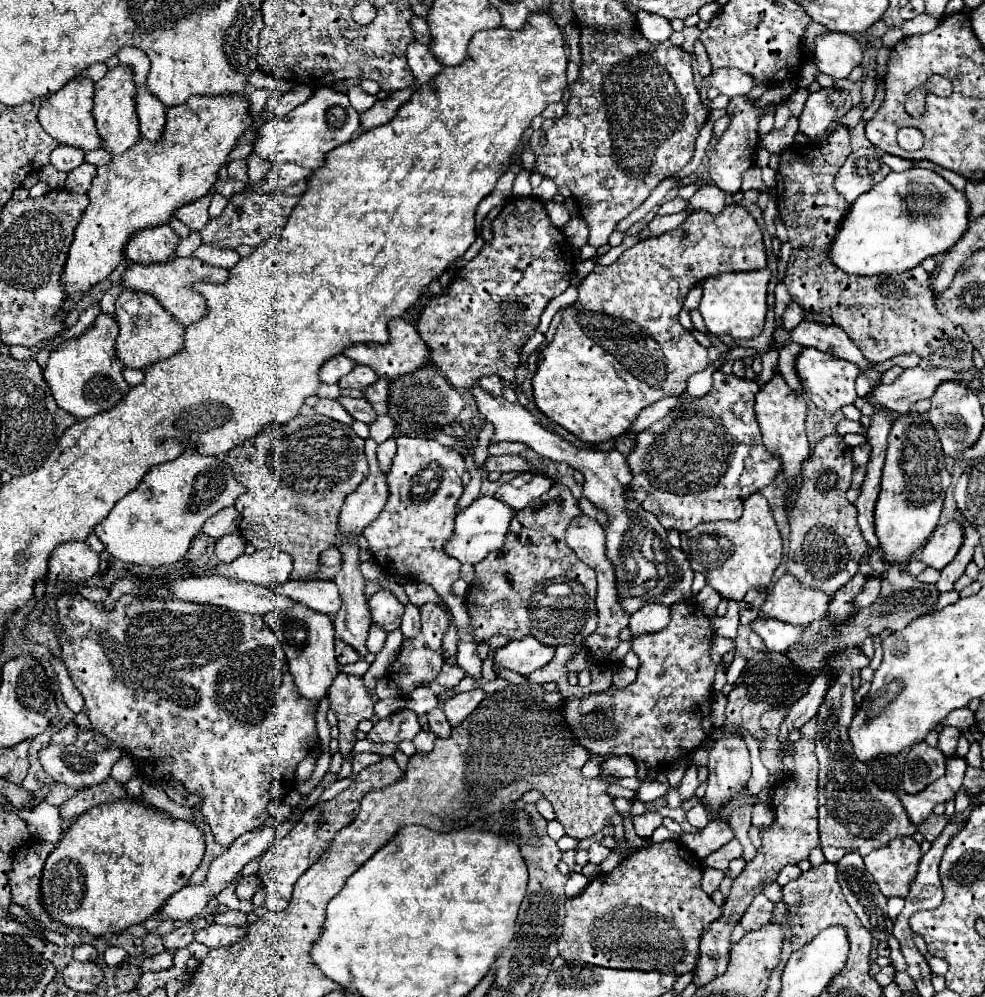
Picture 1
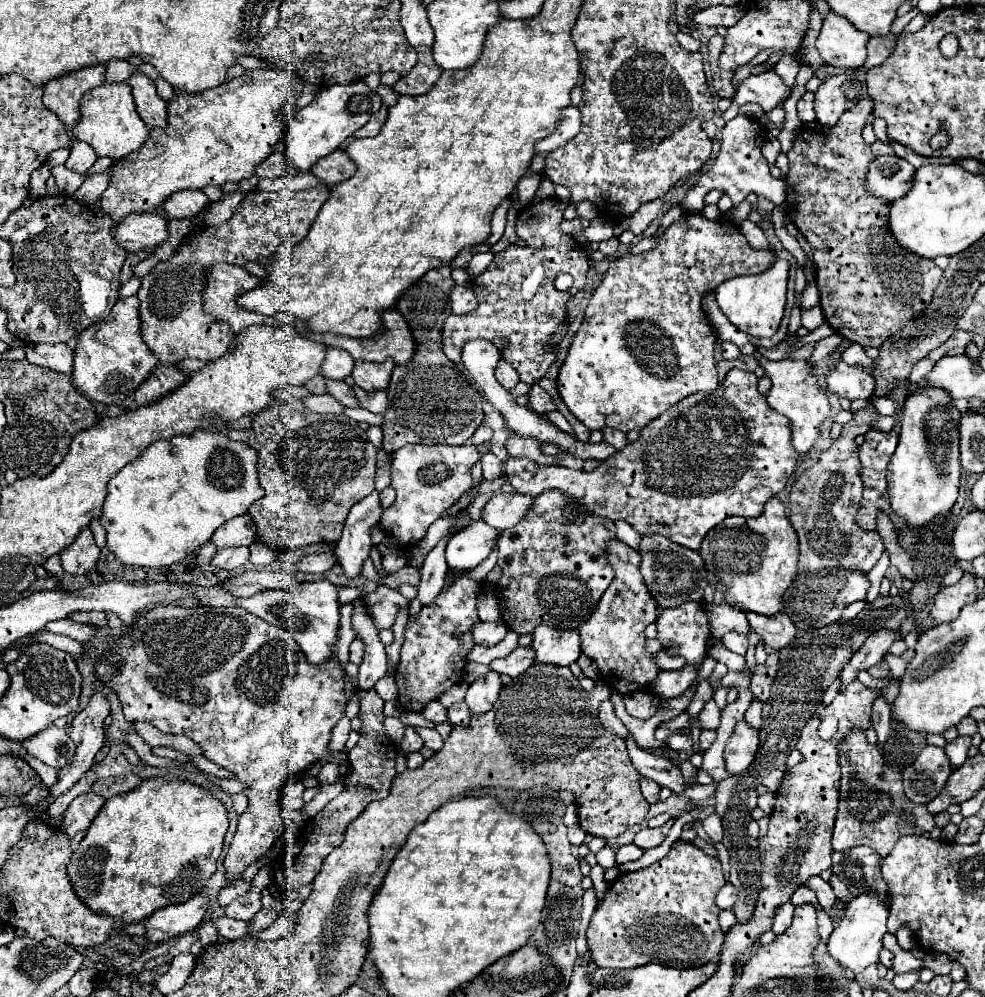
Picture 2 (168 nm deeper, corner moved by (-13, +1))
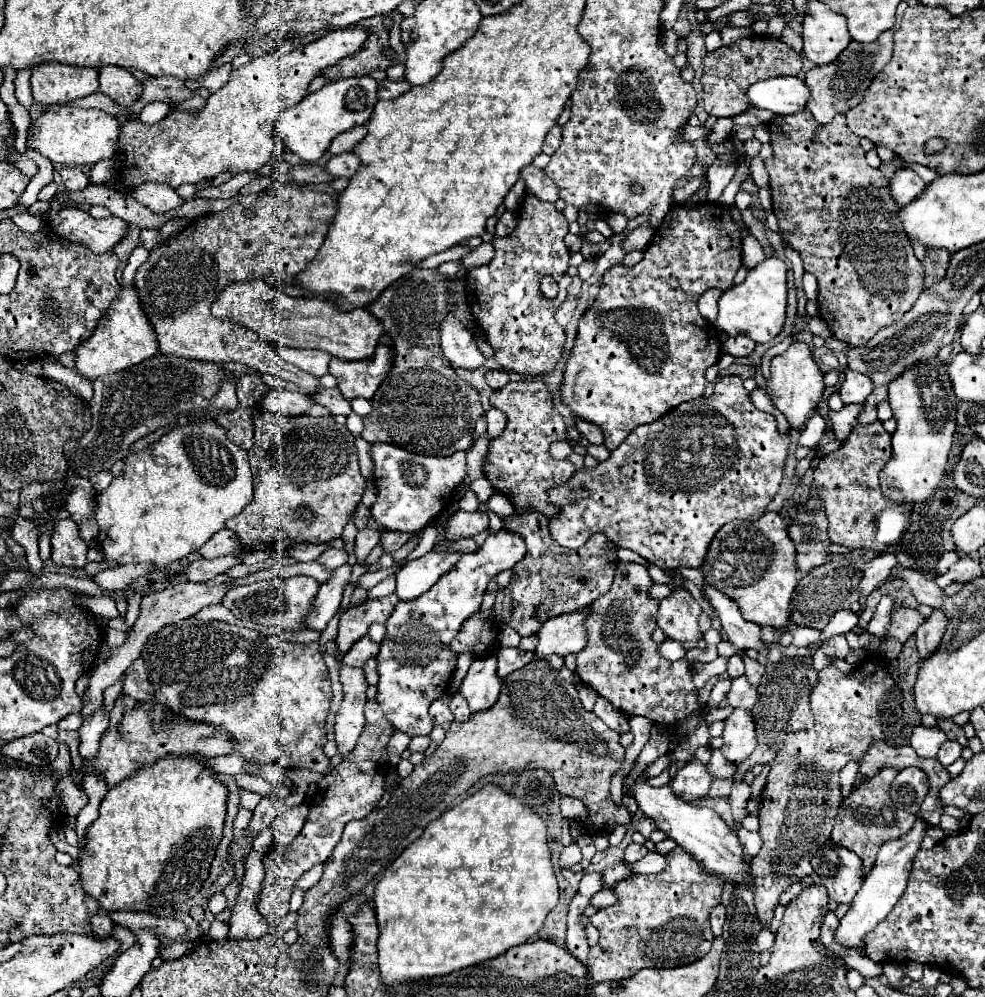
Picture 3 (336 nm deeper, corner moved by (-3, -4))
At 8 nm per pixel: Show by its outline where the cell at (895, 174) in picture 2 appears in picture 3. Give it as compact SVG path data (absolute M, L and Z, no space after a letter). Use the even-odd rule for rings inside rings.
M899 169L891 179L891 191L901 207L915 201L925 191L925 187L927 183L911 169Z

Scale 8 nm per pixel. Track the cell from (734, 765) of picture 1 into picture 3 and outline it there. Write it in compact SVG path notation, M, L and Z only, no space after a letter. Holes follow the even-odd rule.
M735 709L725 721L721 753L727 757L727 761L739 765L753 753L755 747L757 737L753 713L749 709Z

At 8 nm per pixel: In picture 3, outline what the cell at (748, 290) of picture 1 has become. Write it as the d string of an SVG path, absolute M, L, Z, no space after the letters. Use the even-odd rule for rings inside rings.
M769 257L761 265L751 269L741 285L731 287L721 295L719 317L715 325L727 335L747 335L755 343L769 343L783 331L785 315L787 315L787 265L777 257Z

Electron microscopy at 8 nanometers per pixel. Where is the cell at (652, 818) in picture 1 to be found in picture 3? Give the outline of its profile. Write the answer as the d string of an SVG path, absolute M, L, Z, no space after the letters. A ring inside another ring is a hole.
M631 843L631 845L625 849L625 857L623 857L623 861L627 861L627 863L635 863L635 861L643 859L647 853L649 853L649 851L647 851L647 847L645 847L645 845Z

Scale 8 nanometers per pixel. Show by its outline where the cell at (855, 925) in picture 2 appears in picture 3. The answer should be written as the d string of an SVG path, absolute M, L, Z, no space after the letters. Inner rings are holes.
M917 813L917 821L911 827L911 831L907 835L903 835L901 839L891 839L887 843L883 843L877 861L871 869L871 873L865 877L863 887L859 889L859 893L853 899L853 907L849 909L849 913L841 919L839 929L835 931L835 939L845 945L845 947L855 947L855 949L863 949L861 941L863 937L877 927L879 921L883 921L887 917L887 913L895 907L895 903L899 901L899 897L905 893L907 887L907 879L913 867L913 859L917 855L917 851L921 849L921 841L925 837L929 823L923 821L923 817Z

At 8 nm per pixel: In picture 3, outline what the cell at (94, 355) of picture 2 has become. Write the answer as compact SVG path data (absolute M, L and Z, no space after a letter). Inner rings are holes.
M121 285L119 295L111 301L109 309L99 319L93 335L77 347L75 363L77 363L77 371L83 377L97 379L101 375L123 371L127 367L141 363L143 359L153 357L157 353L157 349L159 349L159 343L157 343L155 331L151 329L151 323L147 321L143 309L141 309L135 285L129 285L129 287Z

